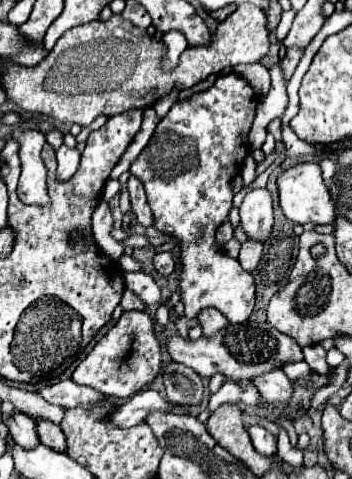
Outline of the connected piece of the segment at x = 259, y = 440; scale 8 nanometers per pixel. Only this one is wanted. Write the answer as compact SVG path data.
M251 426L249 436L251 436L251 442L257 452L261 452L265 456L277 454L277 438L271 432L267 432L263 426Z

